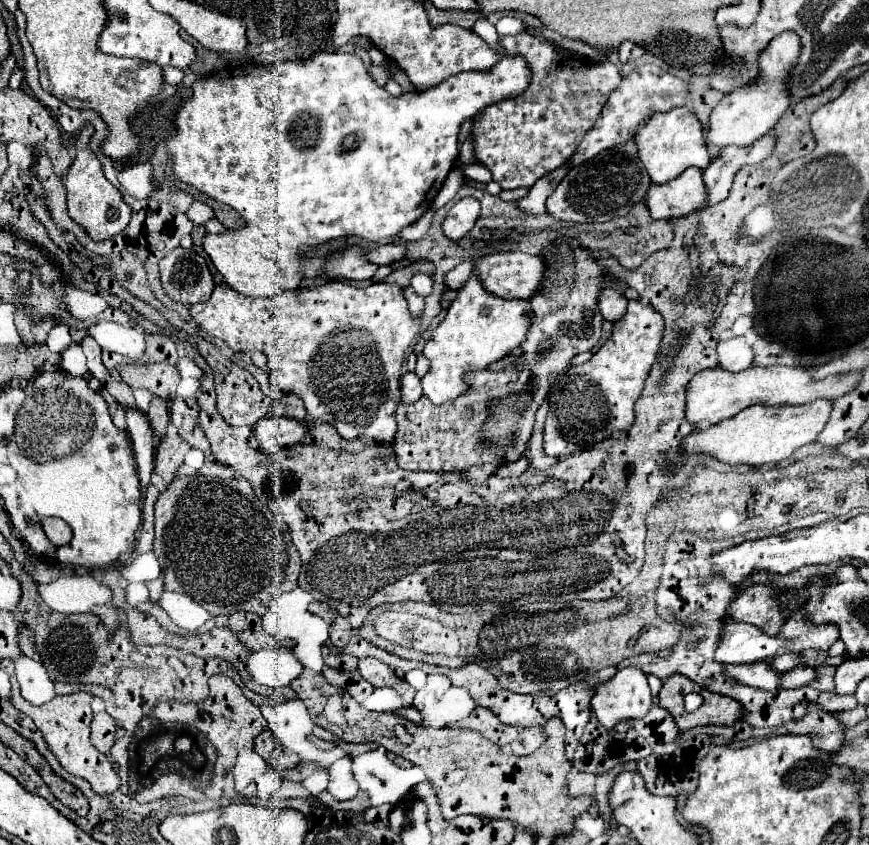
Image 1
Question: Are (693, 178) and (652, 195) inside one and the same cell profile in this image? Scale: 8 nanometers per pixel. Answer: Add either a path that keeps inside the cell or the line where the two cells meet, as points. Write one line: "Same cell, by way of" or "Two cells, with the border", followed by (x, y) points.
Same cell, by way of (668, 190)

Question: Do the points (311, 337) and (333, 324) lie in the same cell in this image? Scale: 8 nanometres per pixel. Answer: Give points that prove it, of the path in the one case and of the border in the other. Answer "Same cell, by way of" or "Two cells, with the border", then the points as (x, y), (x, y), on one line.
Same cell, by way of (322, 332)

